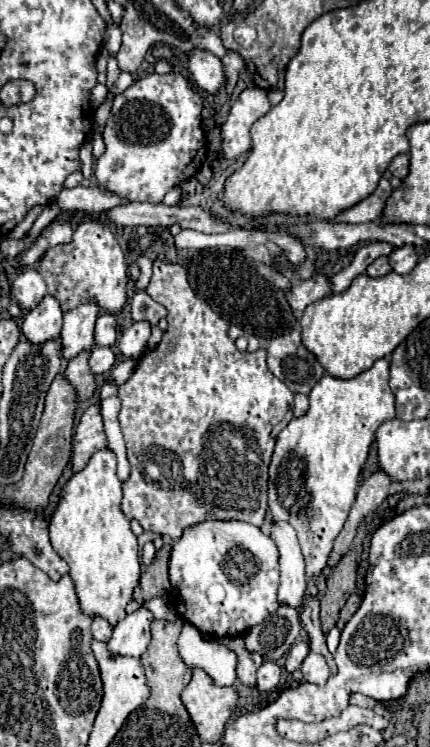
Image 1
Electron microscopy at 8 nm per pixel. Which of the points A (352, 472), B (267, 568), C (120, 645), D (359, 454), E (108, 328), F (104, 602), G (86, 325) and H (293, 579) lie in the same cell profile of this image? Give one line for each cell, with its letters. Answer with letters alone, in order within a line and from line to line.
A D
B
C
E
F
G
H

